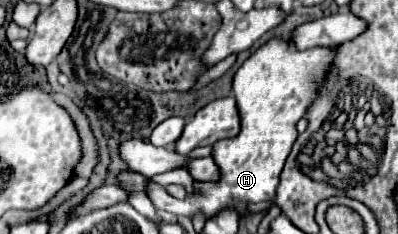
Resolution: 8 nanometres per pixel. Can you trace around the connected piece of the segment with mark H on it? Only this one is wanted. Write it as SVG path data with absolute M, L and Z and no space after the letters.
M291 36L271 38L259 46L233 76L233 96L241 112L241 132L235 138L213 144L213 158L221 170L221 180L215 184L197 182L195 188L201 196L187 196L185 200L173 198L165 188L149 186L147 194L155 208L185 216L203 210L211 218L225 206L241 208L245 202L273 200L283 164L297 140L295 124L307 116L319 90L325 86L335 56L337 50L333 46L319 46L303 52L295 50Z

